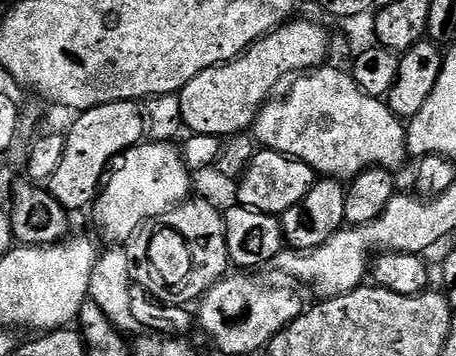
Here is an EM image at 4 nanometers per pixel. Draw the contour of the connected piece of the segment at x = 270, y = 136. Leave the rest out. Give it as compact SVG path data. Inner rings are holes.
M321 66L297 75L295 79L291 81L291 83L293 82L292 89L289 90L288 97L286 97L284 101L272 98L265 103L264 107L256 113L256 119L253 120L252 127L250 129L251 135L254 137L257 145L259 145L261 149L269 152L280 152L283 156L293 156L295 160L301 160L302 162L309 164L321 177L331 178L341 182L351 181L353 176L357 176L359 172L364 171L366 168L377 167L396 170L396 167L398 167L404 159L409 159L410 156L406 128L400 117L395 116L395 114L388 109L387 103L385 103L381 97L367 96L367 94L364 93L364 91L362 91L358 86L358 82L352 76L351 71L344 69L343 72L340 68L328 67L329 66Z

